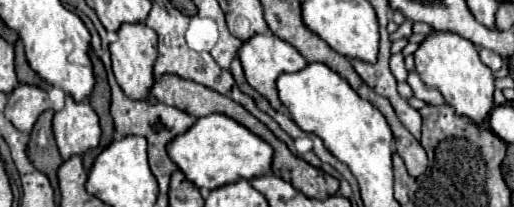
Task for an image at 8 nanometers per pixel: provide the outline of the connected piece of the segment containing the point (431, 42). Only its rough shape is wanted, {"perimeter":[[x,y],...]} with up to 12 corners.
{"perimeter":[[433,30],[415,72],[477,126],[495,106],[475,44]]}

